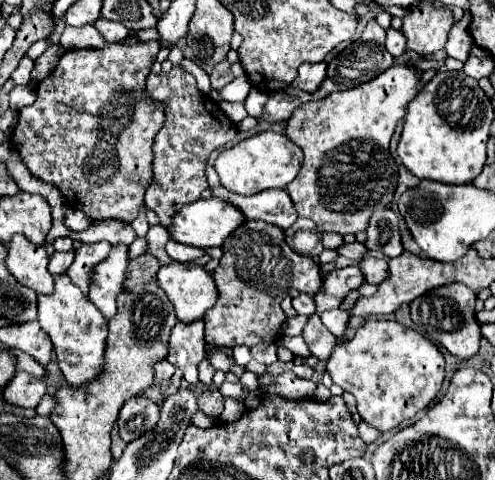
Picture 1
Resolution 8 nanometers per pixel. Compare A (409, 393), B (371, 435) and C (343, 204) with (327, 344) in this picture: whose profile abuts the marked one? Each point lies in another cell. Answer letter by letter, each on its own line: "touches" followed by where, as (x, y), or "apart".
A: touches (331, 352)
B: apart
C: apart

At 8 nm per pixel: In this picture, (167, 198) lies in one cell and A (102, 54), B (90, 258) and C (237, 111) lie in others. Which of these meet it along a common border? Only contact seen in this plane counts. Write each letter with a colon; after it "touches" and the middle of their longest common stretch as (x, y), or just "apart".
A: touches (155, 135)
B: apart
C: touches (227, 115)

